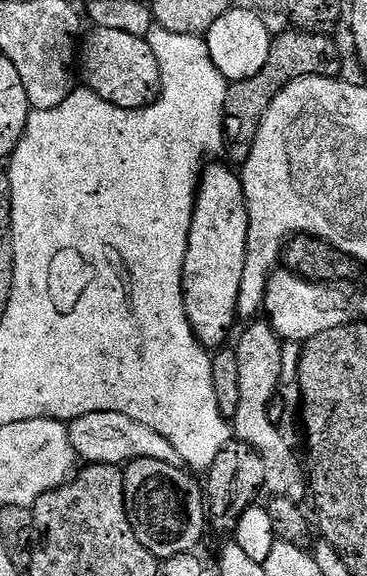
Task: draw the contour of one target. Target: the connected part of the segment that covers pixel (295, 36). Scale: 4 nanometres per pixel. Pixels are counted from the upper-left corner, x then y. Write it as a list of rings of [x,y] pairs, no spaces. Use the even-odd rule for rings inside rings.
[[[287,28],[284,34],[276,33],[271,40],[269,58],[265,60],[265,68],[257,72],[257,76],[249,76],[240,82],[228,85],[225,96],[223,136],[227,154],[235,164],[249,160],[249,152],[257,140],[257,132],[265,112],[269,112],[269,104],[288,84],[305,76],[321,76],[334,78],[339,71],[339,50],[327,32],[312,32]]]

